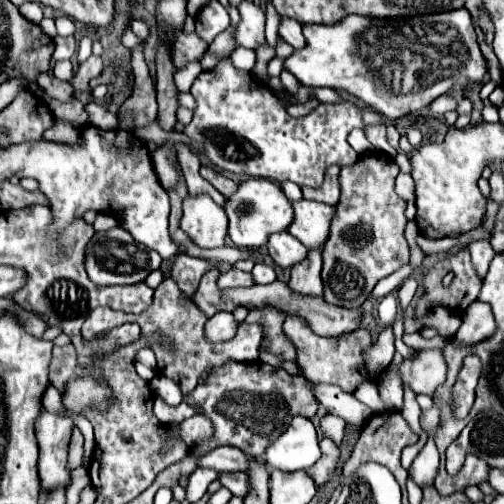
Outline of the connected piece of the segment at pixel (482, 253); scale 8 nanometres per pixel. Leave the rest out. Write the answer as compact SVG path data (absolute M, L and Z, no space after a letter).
M474 241L474 243L470 243L470 253L472 253L472 263L474 263L476 271L480 271L480 275L486 275L488 265L496 255L492 245L488 241Z

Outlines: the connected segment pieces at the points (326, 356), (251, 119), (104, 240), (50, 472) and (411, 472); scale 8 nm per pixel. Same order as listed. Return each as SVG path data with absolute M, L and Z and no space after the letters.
M286 315L284 333L294 341L298 349L298 365L304 369L304 377L314 383L334 383L346 393L354 393L362 381L378 381L378 375L370 375L364 363L364 351L372 347L370 333L366 329L356 329L346 337L320 337L316 335L304 319L298 315Z
M230 57L218 61L218 65L212 71L202 71L196 81L192 83L192 95L198 103L194 111L194 119L190 125L186 125L184 133L192 139L200 141L204 145L206 157L212 165L232 171L238 175L252 175L252 177L264 177L272 179L276 183L292 181L300 187L320 187L324 181L324 171L330 165L352 165L356 161L356 151L348 145L346 137L352 129L362 129L368 137L368 141L388 157L396 157L396 149L386 141L386 125L366 125L362 121L362 109L352 101L342 103L324 103L316 107L310 115L294 119L286 113L286 107L280 103L280 99L274 95L274 91L268 87L268 83L260 83L250 71L236 69L230 61Z
M120 225L108 231L96 231L90 243L86 245L84 269L90 281L96 285L134 285L144 281L148 273L158 269L160 265L162 257L156 251L150 251L148 247L142 247L142 243L134 241L134 237Z
M44 411L36 421L36 437L40 445L38 475L42 491L52 491L56 487L68 487L72 483L72 473L68 469L68 443L74 423L66 417Z
M440 425L436 429L432 430L432 433L428 435L426 445L422 447L422 451L416 455L416 459L412 461L410 469L408 469L408 477L420 487L428 487L434 483L434 477L438 473L438 449L434 445L434 437Z

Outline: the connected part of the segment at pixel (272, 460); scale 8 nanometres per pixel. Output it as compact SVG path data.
M296 417L288 429L268 447L266 463L282 471L300 471L320 459L316 429L310 419Z

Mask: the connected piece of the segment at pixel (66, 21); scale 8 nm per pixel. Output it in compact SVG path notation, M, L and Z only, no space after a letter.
M59 17L55 19L57 34L60 36L73 35L75 32L75 24L68 17Z

